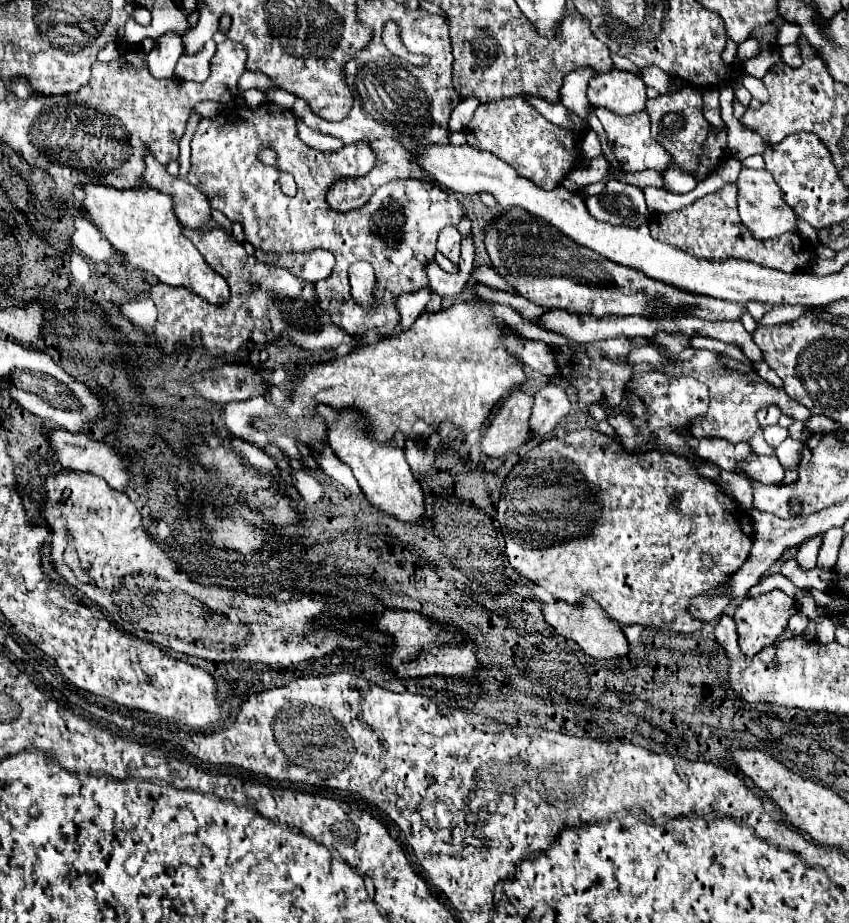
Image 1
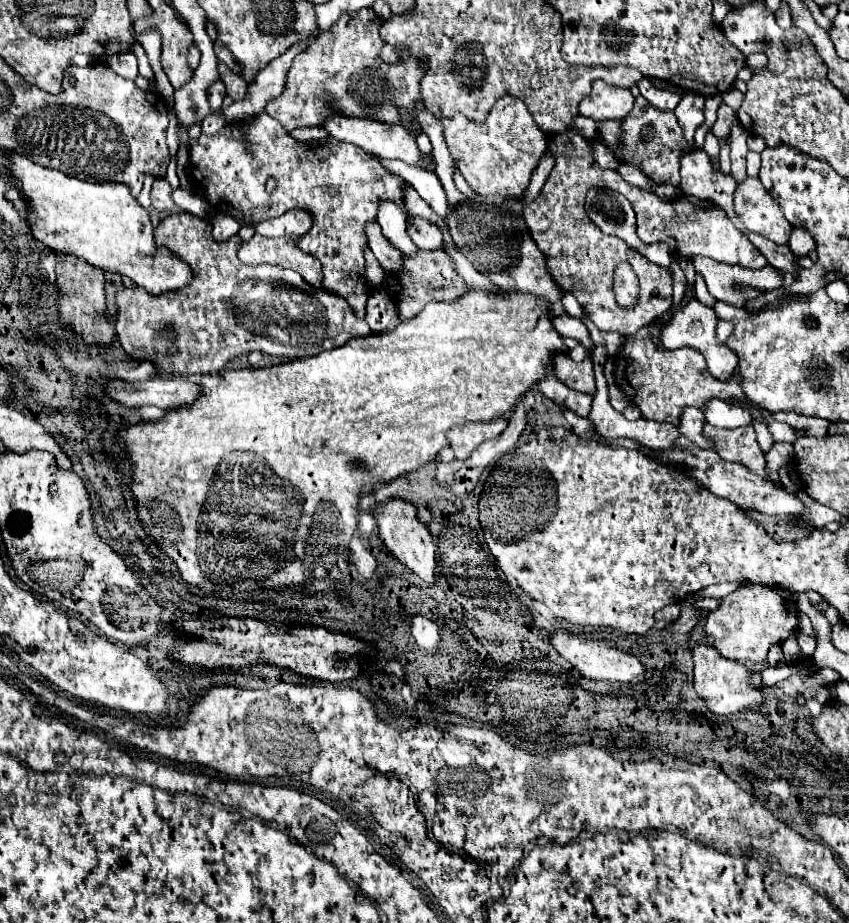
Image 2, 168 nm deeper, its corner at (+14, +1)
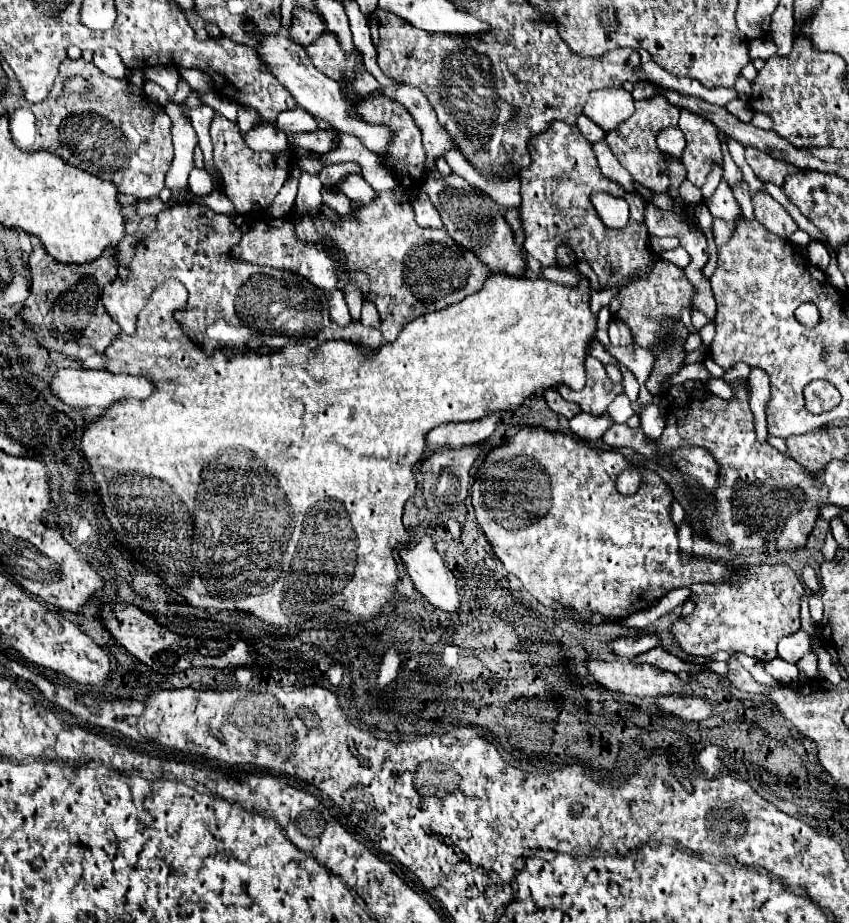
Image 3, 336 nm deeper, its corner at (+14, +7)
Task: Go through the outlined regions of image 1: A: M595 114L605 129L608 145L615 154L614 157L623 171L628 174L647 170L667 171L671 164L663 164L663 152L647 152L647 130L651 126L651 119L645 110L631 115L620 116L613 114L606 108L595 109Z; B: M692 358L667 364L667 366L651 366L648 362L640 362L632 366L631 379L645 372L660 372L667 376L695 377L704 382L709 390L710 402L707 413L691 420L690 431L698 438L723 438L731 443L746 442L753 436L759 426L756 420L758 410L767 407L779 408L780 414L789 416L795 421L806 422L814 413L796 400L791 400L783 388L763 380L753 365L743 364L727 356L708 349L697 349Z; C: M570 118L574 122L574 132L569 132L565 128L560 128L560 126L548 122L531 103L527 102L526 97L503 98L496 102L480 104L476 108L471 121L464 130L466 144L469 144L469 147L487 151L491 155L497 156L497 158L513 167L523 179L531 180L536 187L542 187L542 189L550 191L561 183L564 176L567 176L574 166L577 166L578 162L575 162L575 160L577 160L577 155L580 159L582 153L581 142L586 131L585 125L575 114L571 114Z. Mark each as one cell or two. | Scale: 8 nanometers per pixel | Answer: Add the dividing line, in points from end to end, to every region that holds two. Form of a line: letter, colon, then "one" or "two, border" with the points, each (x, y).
A: one
B: one
C: one

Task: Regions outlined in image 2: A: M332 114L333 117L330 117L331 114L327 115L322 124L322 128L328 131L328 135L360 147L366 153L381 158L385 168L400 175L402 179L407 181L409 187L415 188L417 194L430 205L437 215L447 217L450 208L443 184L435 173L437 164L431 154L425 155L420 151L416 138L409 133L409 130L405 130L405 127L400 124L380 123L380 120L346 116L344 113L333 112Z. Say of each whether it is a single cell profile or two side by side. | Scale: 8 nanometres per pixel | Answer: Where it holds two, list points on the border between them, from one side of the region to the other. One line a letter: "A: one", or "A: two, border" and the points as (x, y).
A: two, border (382, 160), (399, 159), (434, 172)

